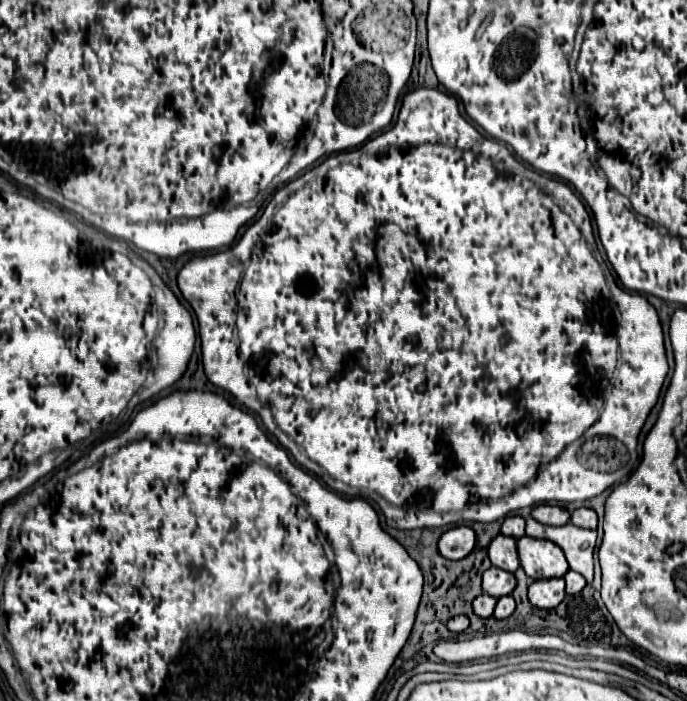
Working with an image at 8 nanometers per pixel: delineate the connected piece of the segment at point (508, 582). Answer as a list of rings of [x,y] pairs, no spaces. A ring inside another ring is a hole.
[[[490,568],[482,576],[482,590],[494,598],[502,598],[512,594],[516,588],[516,578],[514,574],[500,570],[500,568]]]

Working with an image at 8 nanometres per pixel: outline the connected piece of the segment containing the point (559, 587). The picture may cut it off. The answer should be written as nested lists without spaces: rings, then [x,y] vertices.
[[[550,578],[532,582],[528,588],[528,600],[536,608],[556,608],[564,600],[564,580]]]

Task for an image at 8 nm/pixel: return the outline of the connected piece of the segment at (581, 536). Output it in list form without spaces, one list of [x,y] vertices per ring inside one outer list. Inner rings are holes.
[[[534,518],[526,520],[526,536],[532,538],[548,538],[554,544],[558,544],[572,570],[580,572],[588,582],[592,582],[594,576],[594,546],[596,546],[596,530],[580,528],[574,524],[564,526],[544,526],[538,524]]]

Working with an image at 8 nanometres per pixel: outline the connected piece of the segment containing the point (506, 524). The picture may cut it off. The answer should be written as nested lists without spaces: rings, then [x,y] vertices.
[[[508,516],[502,522],[502,534],[512,536],[512,538],[522,538],[524,536],[524,518],[522,516]]]

